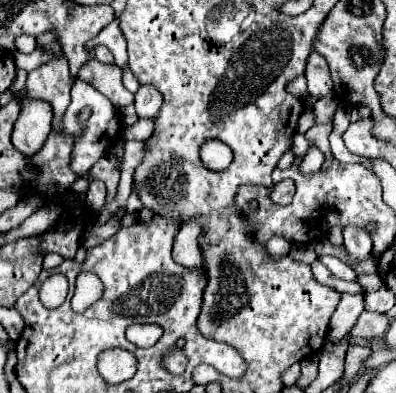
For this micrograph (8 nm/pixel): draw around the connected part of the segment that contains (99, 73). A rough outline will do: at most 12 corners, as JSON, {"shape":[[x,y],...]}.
{"shape":[[90,58],[80,78],[94,84],[122,110],[134,96],[122,84],[122,70]]}

